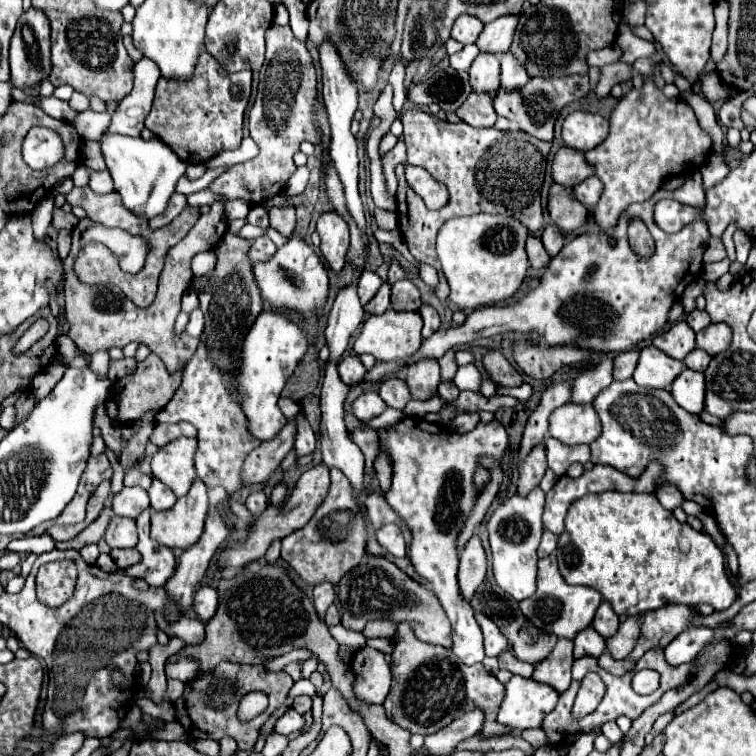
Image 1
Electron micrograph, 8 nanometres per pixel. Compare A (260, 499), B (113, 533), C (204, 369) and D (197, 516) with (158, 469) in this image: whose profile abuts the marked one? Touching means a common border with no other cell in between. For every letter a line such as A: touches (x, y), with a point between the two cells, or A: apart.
A: apart
B: apart
C: touches (193, 458)
D: touches (188, 490)

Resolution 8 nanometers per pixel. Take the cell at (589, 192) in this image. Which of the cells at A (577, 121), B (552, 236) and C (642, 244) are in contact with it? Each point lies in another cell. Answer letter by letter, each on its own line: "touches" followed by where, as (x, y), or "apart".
A: apart
B: apart
C: apart

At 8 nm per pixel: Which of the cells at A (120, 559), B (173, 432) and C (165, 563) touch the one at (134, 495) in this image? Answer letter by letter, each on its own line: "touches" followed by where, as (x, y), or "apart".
A: apart
B: apart
C: touches (142, 512)

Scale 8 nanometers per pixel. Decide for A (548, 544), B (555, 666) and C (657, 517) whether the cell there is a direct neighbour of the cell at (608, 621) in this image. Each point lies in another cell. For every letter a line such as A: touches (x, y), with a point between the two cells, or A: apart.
A: apart
B: apart
C: touches (611, 607)

